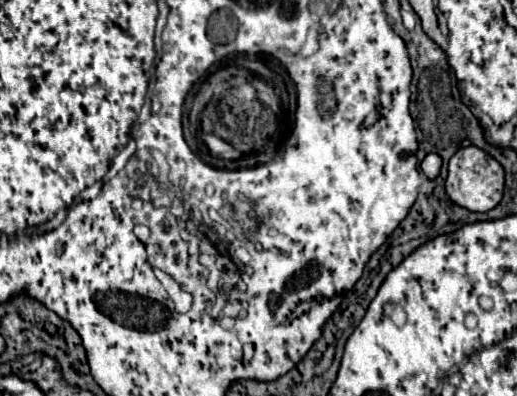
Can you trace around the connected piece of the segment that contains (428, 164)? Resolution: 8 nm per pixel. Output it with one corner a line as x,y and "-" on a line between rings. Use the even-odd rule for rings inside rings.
429,155
429,157
425,157
425,161
421,163
421,169
423,169
423,173
425,173
429,179
437,177
437,175
439,175
439,169
441,169
441,159
439,159
437,155

